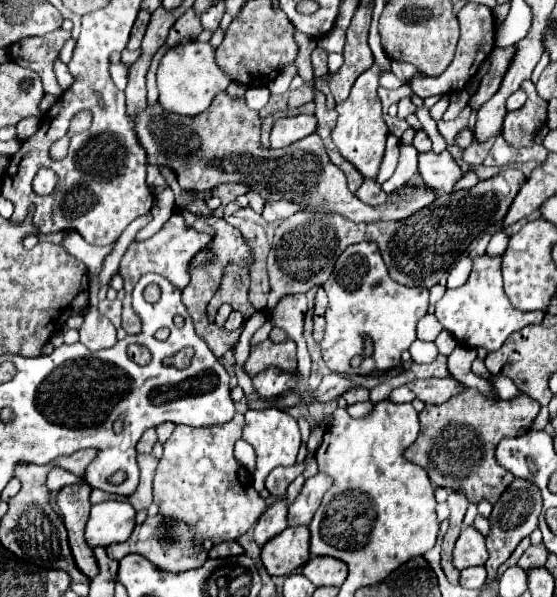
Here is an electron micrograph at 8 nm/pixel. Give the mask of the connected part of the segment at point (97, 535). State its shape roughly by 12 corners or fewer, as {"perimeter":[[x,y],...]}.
{"perimeter":[[129,502],[91,506],[91,548],[125,542],[135,528]]}

